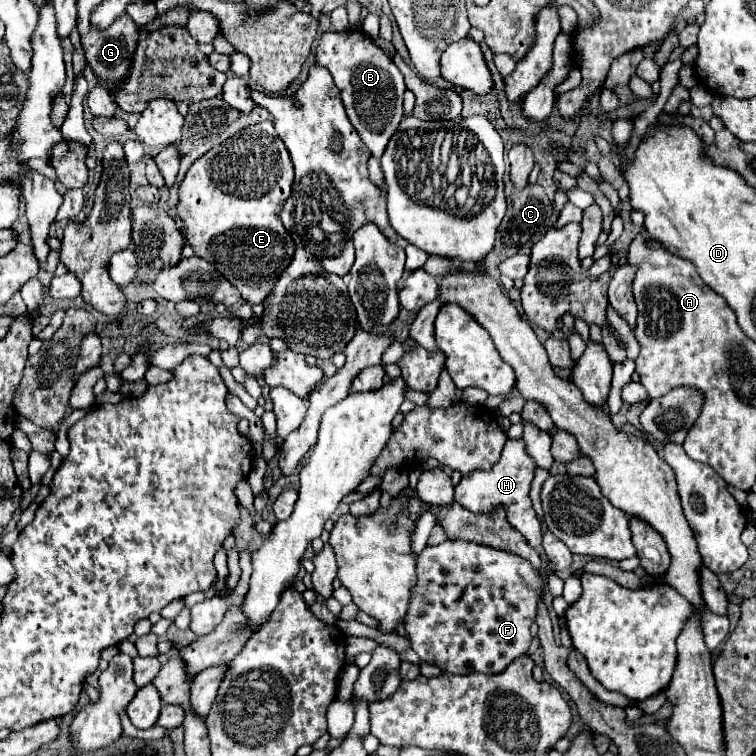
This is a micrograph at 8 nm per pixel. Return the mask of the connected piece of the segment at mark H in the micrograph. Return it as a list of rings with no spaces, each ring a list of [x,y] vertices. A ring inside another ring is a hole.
[[[507,439],[505,447],[503,447],[503,453],[501,453],[501,459],[499,459],[497,465],[493,465],[491,471],[473,471],[473,473],[463,475],[463,479],[455,487],[455,501],[461,507],[469,509],[471,513],[491,513],[493,509],[503,507],[505,513],[507,513],[509,525],[513,525],[513,529],[517,529],[529,541],[529,545],[533,545],[533,549],[537,549],[539,557],[545,561],[549,591],[551,591],[553,597],[559,597],[563,593],[563,581],[551,569],[551,563],[549,563],[547,553],[545,553],[543,543],[541,543],[541,523],[537,521],[535,511],[531,507],[531,499],[529,499],[529,489],[531,489],[533,475],[535,475],[535,463],[525,453],[523,439]]]

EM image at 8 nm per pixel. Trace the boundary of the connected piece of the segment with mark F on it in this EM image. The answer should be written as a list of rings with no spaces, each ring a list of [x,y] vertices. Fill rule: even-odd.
[[[455,539],[455,541],[445,541],[441,545],[435,545],[435,547],[425,547],[423,553],[417,557],[417,585],[413,585],[413,593],[411,593],[411,599],[409,599],[409,613],[405,615],[405,631],[407,631],[407,637],[411,641],[411,647],[413,651],[423,659],[423,661],[429,661],[429,663],[435,663],[437,667],[441,667],[441,671],[447,671],[447,673],[455,673],[455,675],[467,675],[467,673],[499,673],[501,669],[505,669],[513,659],[517,659],[519,655],[525,655],[527,649],[529,649],[529,643],[531,643],[531,633],[529,633],[529,627],[531,623],[535,621],[537,617],[537,605],[539,601],[543,599],[545,595],[545,585],[543,585],[543,577],[541,577],[541,571],[537,571],[529,561],[525,561],[521,555],[517,553],[505,553],[501,549],[493,549],[489,545],[481,545],[481,543],[475,543],[475,541],[461,541],[461,539]]]

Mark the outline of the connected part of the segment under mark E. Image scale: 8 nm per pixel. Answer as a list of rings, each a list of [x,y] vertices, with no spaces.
[[[267,119],[259,125],[243,129],[223,145],[217,145],[203,157],[199,157],[191,165],[179,187],[177,211],[185,225],[187,243],[195,249],[197,257],[211,261],[215,269],[221,275],[225,275],[231,281],[231,285],[239,289],[241,297],[251,305],[263,303],[273,285],[279,281],[281,273],[293,261],[295,241],[279,219],[281,205],[285,205],[285,201],[291,195],[291,185],[293,185],[291,157],[283,141],[275,133],[273,121]]]

